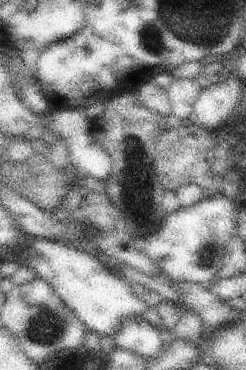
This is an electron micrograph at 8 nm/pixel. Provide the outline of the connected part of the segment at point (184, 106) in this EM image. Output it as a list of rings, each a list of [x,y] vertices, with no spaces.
[[[174,79],[170,83],[170,87],[166,89],[170,107],[172,107],[172,115],[182,121],[188,121],[192,117],[194,103],[198,101],[200,93],[202,93],[202,87],[194,79],[192,81],[190,79]]]

